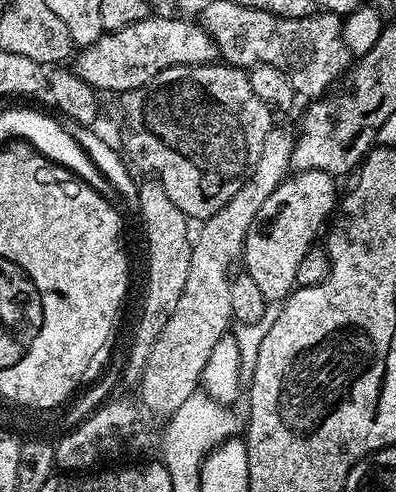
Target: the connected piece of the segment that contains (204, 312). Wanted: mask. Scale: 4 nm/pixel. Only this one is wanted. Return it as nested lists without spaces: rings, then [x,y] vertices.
[[[272,126],[271,132],[265,137],[265,149],[261,149],[261,157],[257,161],[257,169],[233,193],[233,197],[213,217],[202,220],[203,227],[194,236],[191,244],[191,260],[189,261],[189,277],[185,277],[185,293],[181,293],[181,301],[177,301],[177,309],[173,309],[173,317],[165,321],[165,329],[161,329],[161,337],[157,337],[157,345],[153,345],[149,353],[147,364],[143,369],[142,379],[137,384],[137,391],[143,398],[142,406],[156,411],[162,417],[169,417],[189,401],[191,395],[200,390],[203,370],[209,361],[209,353],[221,341],[232,326],[231,306],[233,305],[233,293],[231,292],[231,266],[238,264],[243,257],[243,242],[246,241],[246,234],[249,233],[250,225],[257,217],[258,210],[264,205],[265,199],[269,197],[280,182],[286,179],[292,170],[291,154],[295,148],[296,132],[287,127]]]

